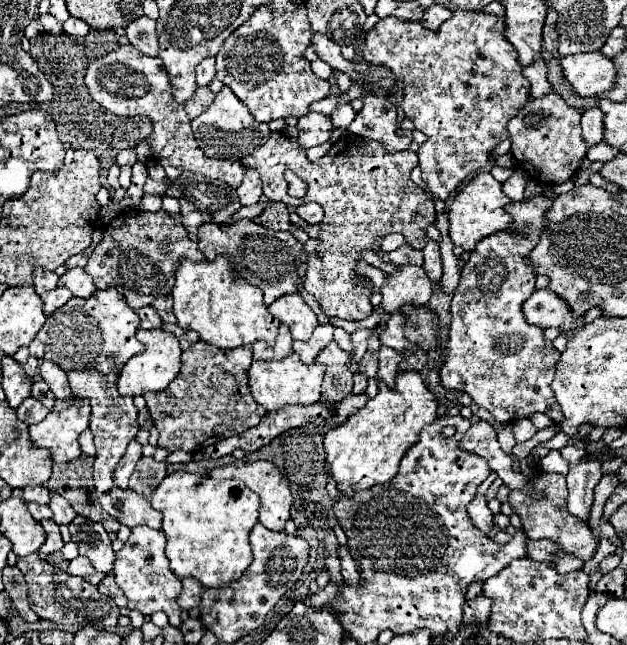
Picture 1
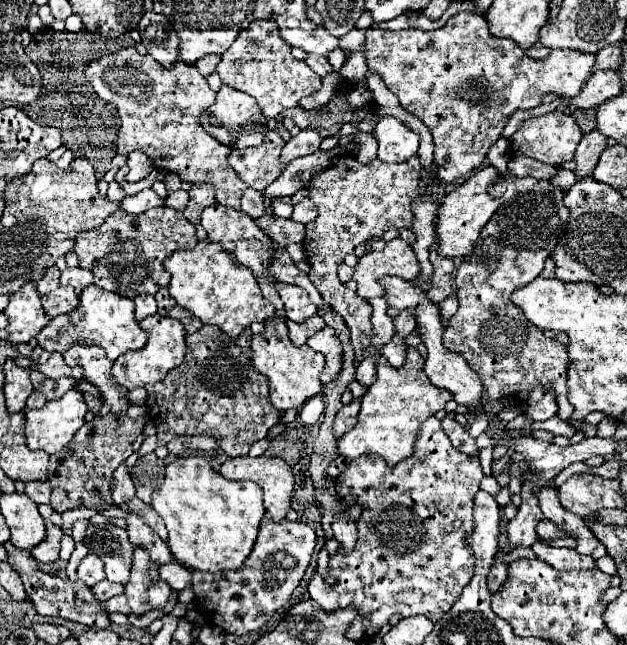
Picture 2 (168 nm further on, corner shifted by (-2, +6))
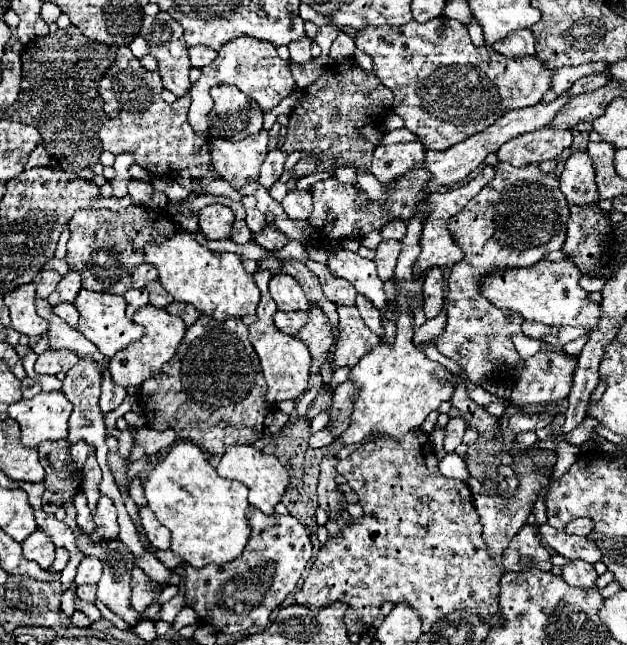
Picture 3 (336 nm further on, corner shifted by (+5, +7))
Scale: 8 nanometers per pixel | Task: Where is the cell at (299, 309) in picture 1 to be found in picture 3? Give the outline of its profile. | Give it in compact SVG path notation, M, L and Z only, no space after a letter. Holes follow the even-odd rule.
M274 275L270 281L270 295L280 311L308 311L310 307L302 287L290 275Z

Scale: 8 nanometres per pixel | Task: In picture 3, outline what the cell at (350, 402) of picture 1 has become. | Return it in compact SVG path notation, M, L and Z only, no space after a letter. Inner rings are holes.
M322 429L322 431L318 431L318 433L314 433L310 437L308 447L310 449L322 449L322 447L326 447L330 443L332 443L332 433L328 433L328 429Z

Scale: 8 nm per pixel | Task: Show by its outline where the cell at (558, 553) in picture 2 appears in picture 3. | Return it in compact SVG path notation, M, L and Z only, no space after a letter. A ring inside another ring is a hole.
M570 561L566 567L562 567L564 571L564 581L572 587L580 587L580 589L594 589L596 587L596 579L598 573L594 571L594 567L586 561Z

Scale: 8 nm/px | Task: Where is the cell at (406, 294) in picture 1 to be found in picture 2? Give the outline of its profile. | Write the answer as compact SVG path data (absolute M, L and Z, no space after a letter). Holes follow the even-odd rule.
M399 236L385 242L381 250L367 250L353 270L353 279L357 283L356 292L365 300L385 296L381 286L381 278L385 276L399 276L413 282L421 274L415 252L411 250L409 242Z

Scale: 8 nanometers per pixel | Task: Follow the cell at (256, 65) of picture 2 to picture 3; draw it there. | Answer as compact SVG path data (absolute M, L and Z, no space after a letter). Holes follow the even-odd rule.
M240 37L236 41L230 41L228 45L224 45L224 49L218 51L216 61L212 61L210 65L206 65L202 69L200 79L190 89L192 105L190 105L190 111L188 111L188 121L198 135L210 137L210 127L208 127L210 125L209 113L212 111L210 89L214 85L220 85L220 83L236 85L240 91L250 95L260 105L262 111L274 109L294 89L294 79L290 75L288 61L282 61L278 57L274 45L268 45L264 41L256 41L252 37Z

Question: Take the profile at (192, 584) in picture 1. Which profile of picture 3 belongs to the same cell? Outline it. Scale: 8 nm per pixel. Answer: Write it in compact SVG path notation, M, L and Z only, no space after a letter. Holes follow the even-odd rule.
M144 553L142 557L134 557L134 563L136 563L136 567L140 567L150 579L154 579L154 581L158 581L158 583L162 583L162 585L166 585L168 577L172 575L172 571L166 569L152 553Z

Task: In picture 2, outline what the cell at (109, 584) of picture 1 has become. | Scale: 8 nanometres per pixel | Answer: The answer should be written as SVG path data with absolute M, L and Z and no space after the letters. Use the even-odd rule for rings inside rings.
M101 580L99 584L93 586L93 592L95 592L101 600L109 600L111 596L123 594L123 586L121 586L121 584L115 584L115 582L109 582L109 580Z

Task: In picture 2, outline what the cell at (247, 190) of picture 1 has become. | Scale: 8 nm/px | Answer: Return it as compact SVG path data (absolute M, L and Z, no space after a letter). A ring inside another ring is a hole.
M247 188L247 190L243 192L243 198L241 198L241 210L247 212L247 214L251 214L251 218L257 220L259 214L263 214L263 210L265 210L261 192L255 190L255 188Z

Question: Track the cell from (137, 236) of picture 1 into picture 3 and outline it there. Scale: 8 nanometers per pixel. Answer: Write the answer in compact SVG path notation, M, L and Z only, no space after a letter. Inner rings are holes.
M130 205L122 211L80 209L68 225L72 233L66 253L68 271L80 273L84 289L108 291L114 295L124 295L128 289L144 287L158 279L154 265L144 261L142 247L156 237L172 237L176 233L174 223L164 213L140 205Z

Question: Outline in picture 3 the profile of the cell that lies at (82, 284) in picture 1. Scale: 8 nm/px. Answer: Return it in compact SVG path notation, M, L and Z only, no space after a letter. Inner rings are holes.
M68 273L62 277L58 289L48 297L48 303L54 307L54 305L60 305L60 303L74 303L78 291L80 291L82 283L80 283L80 275L78 273Z

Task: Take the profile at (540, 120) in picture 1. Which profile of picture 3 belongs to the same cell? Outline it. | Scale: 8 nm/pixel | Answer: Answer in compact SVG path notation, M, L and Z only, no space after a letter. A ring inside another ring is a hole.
M544 127L520 137L514 137L512 141L506 141L498 155L498 161L506 161L514 167L524 167L530 163L540 163L546 159L554 159L562 153L562 149L570 147L572 133L560 131L552 127Z

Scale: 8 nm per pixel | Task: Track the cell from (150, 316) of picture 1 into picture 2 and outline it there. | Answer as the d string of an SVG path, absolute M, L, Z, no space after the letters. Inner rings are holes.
M143 294L143 296L135 296L133 300L135 300L135 320L137 320L137 322L145 320L147 316L157 314L157 302L155 302L155 296Z

